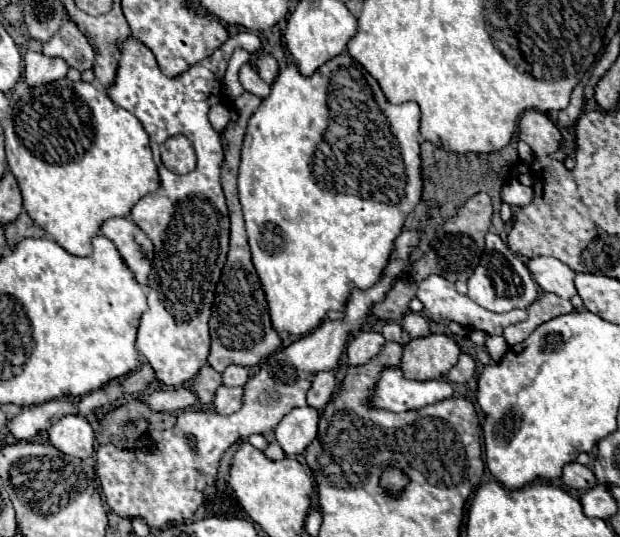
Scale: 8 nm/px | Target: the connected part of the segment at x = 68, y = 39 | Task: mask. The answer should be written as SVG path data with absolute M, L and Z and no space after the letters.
M69 20L61 24L59 32L47 44L43 44L43 54L53 58L63 58L71 68L77 68L79 72L91 68L95 56L87 38Z

